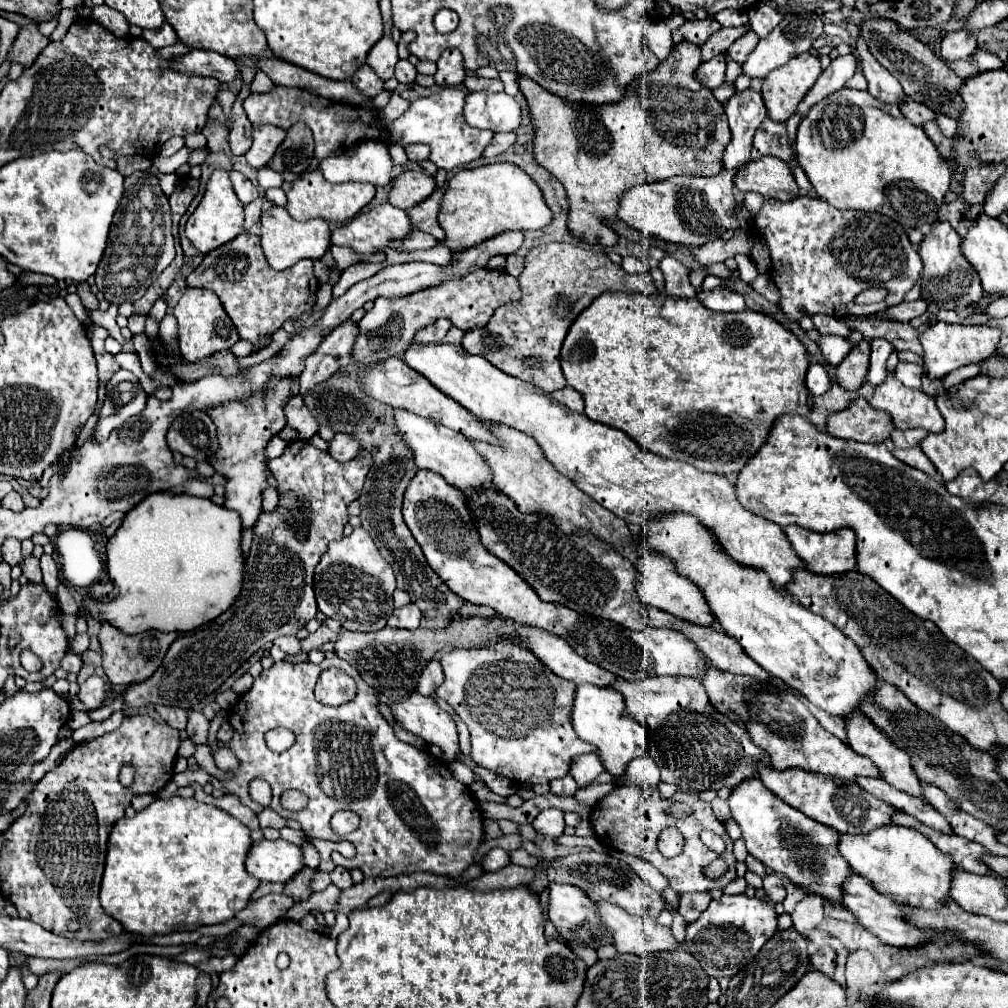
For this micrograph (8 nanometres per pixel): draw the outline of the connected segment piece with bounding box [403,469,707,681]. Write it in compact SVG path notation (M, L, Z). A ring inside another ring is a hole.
M419 469L415 473L403 497L403 519L415 541L421 545L431 569L461 599L473 601L477 605L489 605L499 615L517 623L555 633L563 637L581 657L597 663L603 669L609 669L613 675L627 681L655 675L703 675L707 659L689 639L677 631L651 627L643 631L631 631L605 619L585 617L563 605L543 603L533 593L533 589L529 589L529 585L525 585L525 581L513 573L513 569L487 553L487 549L481 545L481 539L477 537L477 531L473 529L473 521L465 505L465 495L451 487L441 475L427 469Z

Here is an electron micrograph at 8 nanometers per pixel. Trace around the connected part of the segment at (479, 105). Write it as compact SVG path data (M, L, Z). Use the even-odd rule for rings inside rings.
M475 91L467 93L465 121L477 129L489 129L493 133L515 131L521 125L521 107L505 91Z

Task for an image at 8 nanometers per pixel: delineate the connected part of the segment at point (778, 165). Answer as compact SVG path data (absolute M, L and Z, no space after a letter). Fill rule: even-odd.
M763 157L761 161L749 161L737 171L735 187L743 193L755 191L765 199L793 201L799 195L793 171L789 165L777 161L777 157Z

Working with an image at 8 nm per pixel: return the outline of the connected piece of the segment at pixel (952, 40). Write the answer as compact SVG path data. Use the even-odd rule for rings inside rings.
M955 31L949 33L947 37L941 39L941 57L945 61L961 61L961 59L969 59L975 51L977 51L977 37L967 31Z

